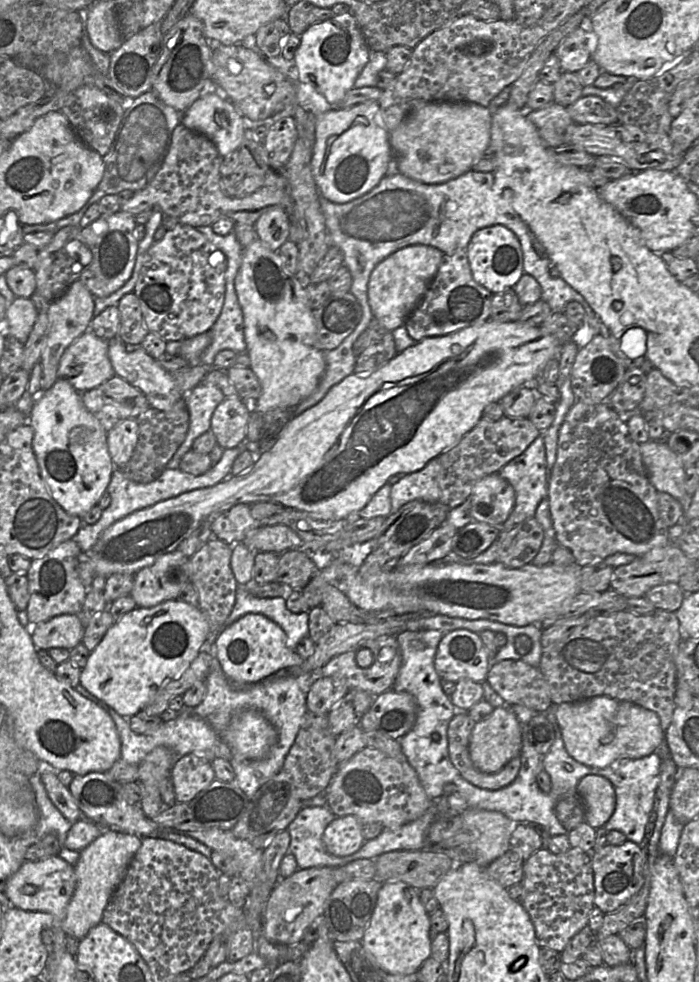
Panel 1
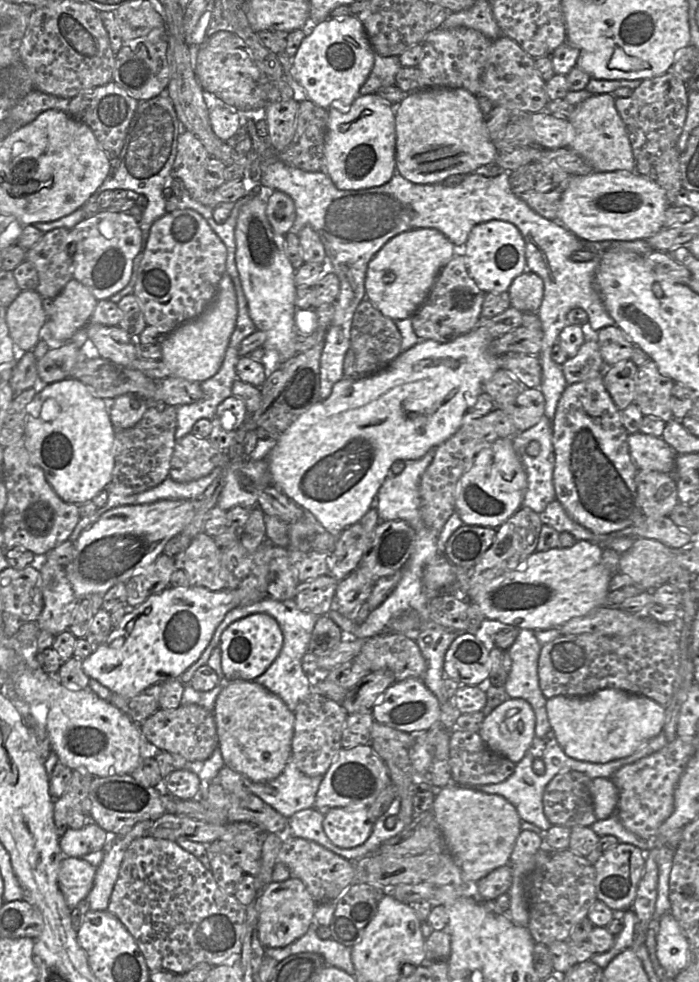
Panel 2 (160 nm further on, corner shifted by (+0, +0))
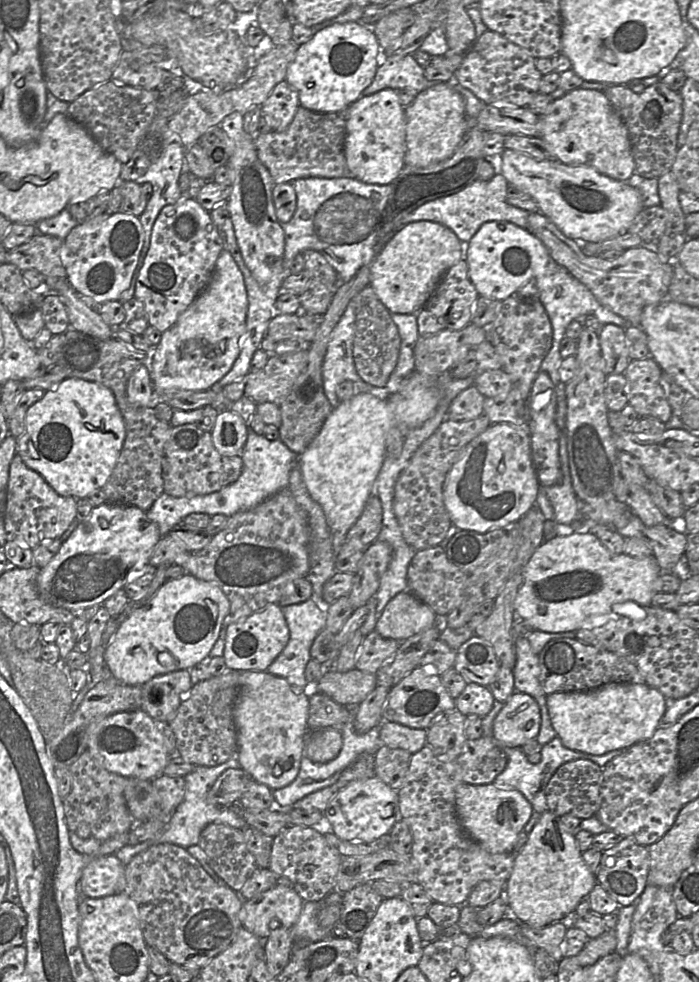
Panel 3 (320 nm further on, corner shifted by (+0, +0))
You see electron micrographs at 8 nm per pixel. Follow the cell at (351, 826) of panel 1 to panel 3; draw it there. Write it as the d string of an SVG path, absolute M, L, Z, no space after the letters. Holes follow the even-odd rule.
M376 775L351 781L332 797L323 814L332 832L350 842L374 841L390 833L393 825L401 819L397 790Z

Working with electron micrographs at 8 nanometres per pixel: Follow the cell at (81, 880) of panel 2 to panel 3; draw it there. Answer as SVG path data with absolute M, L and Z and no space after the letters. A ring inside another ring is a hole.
M114 854L94 857L83 869L79 890L88 898L101 898L123 892L125 866Z

